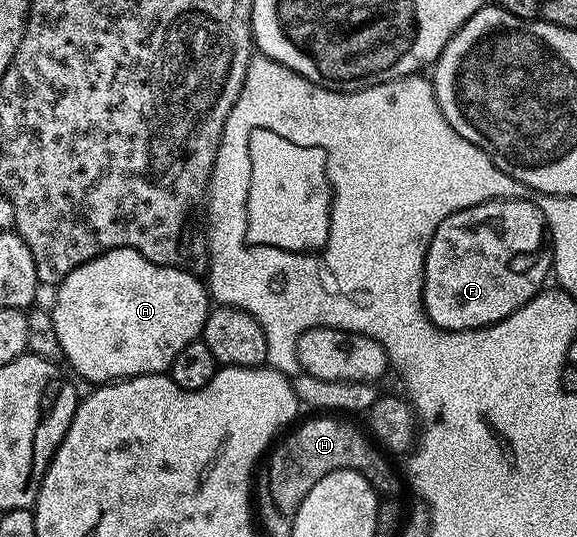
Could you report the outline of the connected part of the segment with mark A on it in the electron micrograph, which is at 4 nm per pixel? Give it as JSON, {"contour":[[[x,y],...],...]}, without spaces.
{"contour":[[[110,249],[89,259],[89,263],[81,263],[65,275],[54,293],[55,302],[50,302],[49,308],[61,351],[66,364],[75,368],[74,376],[88,383],[110,383],[146,373],[166,374],[177,354],[202,338],[209,312],[209,290],[200,278],[198,281],[183,267],[153,263],[135,249]]]}

